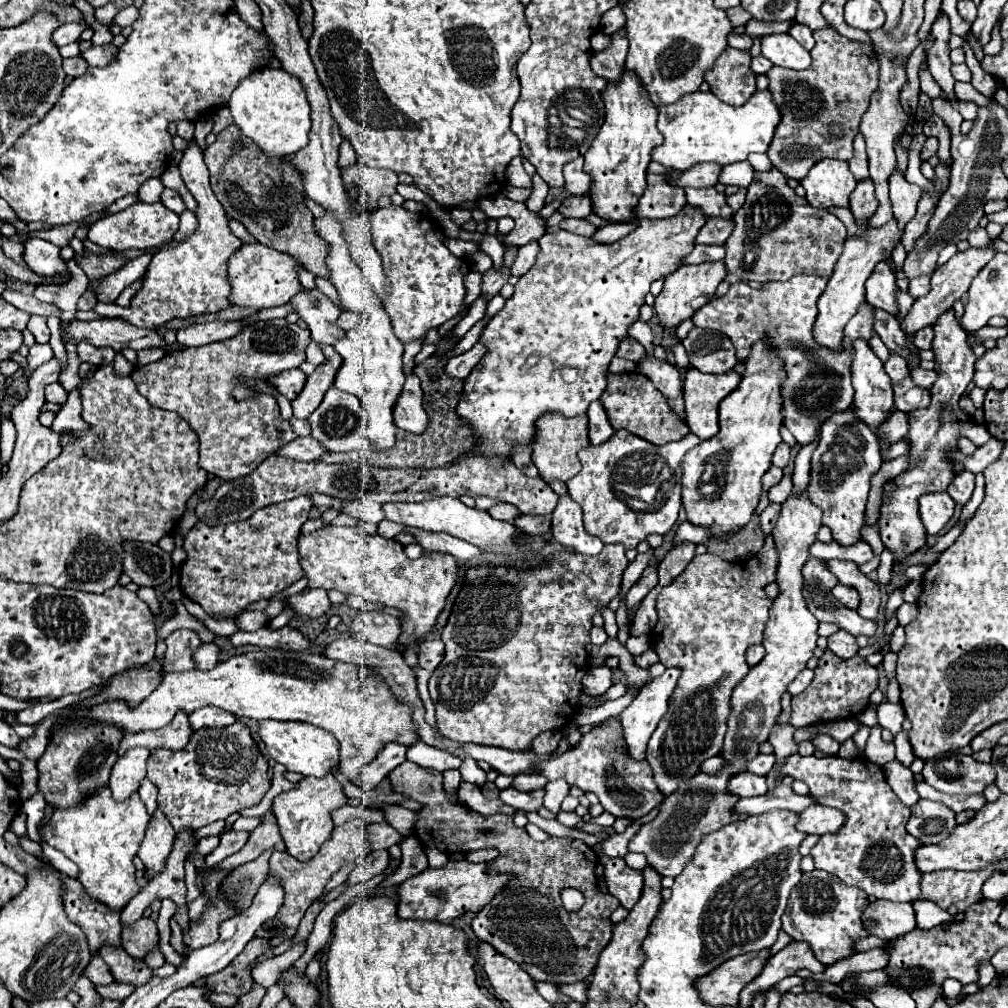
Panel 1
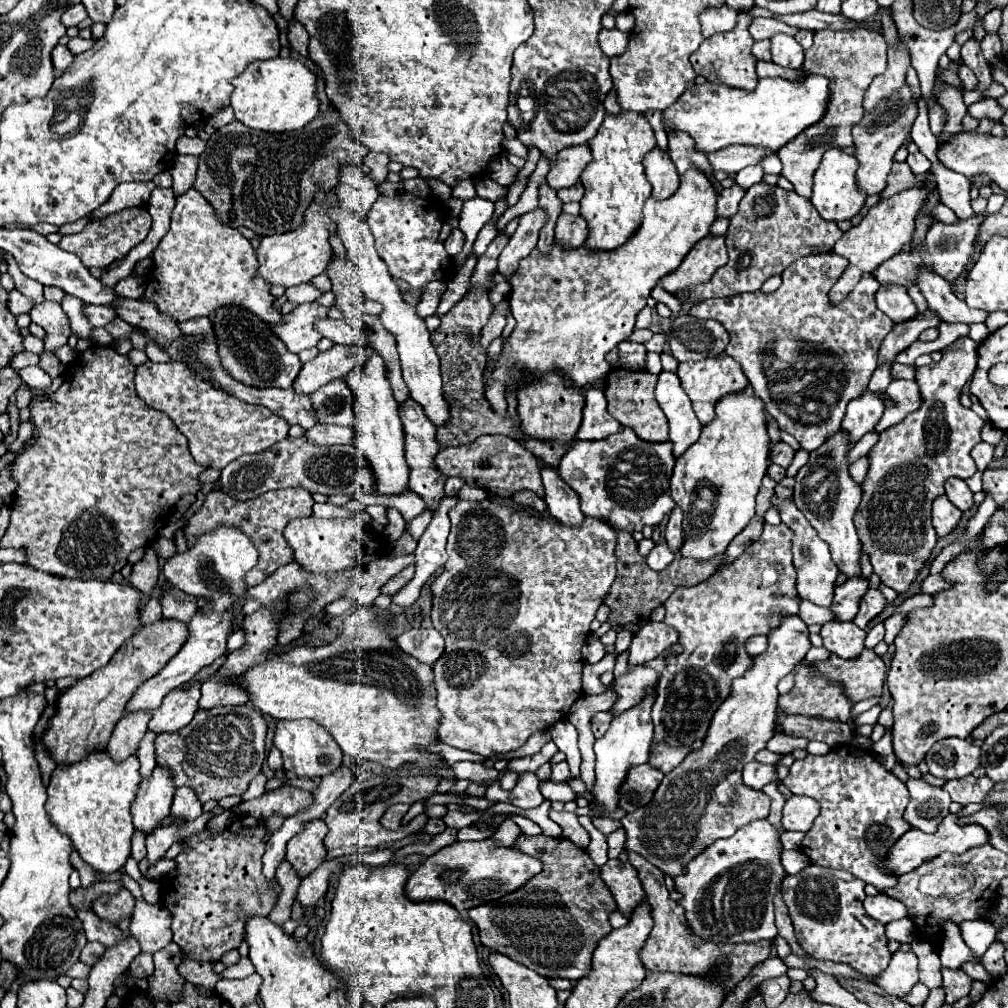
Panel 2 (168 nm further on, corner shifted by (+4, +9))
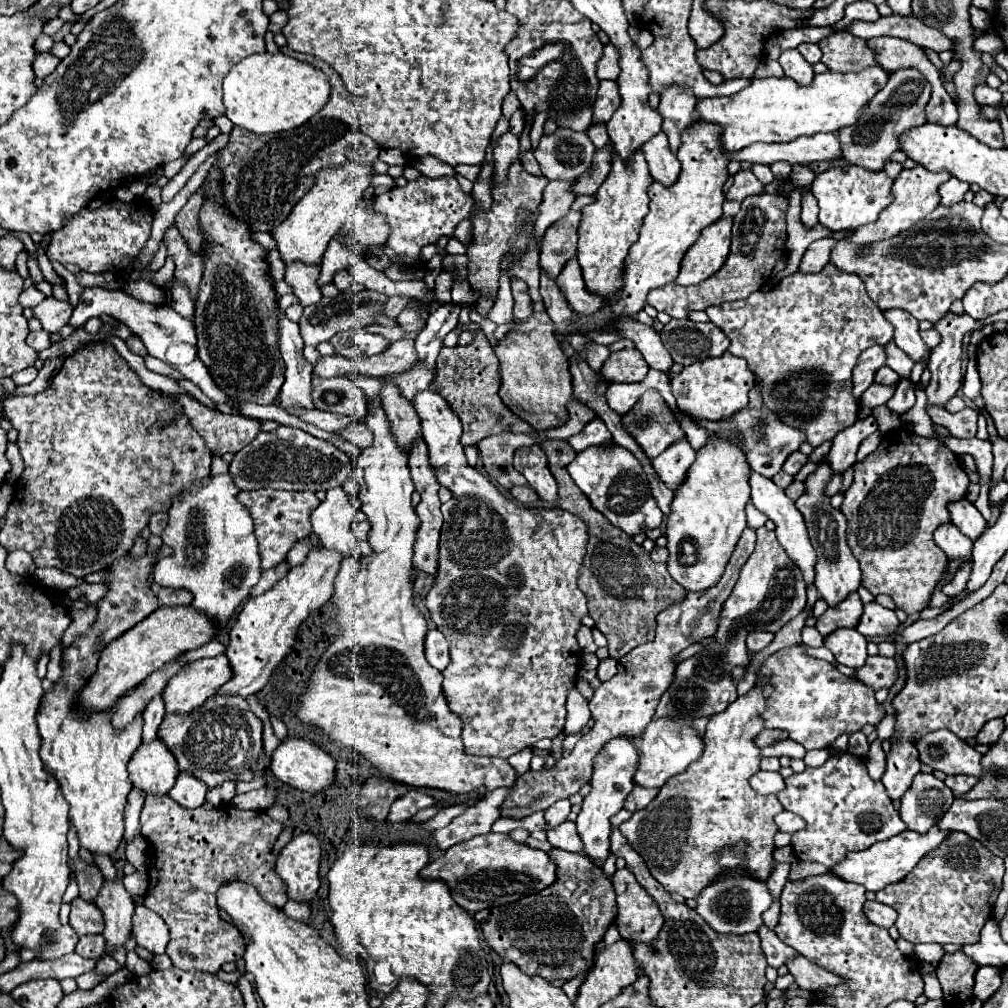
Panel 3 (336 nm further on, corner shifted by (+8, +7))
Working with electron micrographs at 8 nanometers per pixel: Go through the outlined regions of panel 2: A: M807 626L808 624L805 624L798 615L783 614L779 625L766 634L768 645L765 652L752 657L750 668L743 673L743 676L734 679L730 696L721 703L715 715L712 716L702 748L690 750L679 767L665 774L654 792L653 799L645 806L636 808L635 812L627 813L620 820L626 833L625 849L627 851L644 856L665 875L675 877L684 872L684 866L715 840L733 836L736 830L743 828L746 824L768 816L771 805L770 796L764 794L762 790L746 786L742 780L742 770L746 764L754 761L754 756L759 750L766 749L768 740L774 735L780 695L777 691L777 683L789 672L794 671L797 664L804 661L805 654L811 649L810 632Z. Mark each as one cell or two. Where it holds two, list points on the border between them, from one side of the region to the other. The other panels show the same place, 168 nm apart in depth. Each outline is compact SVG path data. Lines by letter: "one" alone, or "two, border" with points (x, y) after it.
A: one

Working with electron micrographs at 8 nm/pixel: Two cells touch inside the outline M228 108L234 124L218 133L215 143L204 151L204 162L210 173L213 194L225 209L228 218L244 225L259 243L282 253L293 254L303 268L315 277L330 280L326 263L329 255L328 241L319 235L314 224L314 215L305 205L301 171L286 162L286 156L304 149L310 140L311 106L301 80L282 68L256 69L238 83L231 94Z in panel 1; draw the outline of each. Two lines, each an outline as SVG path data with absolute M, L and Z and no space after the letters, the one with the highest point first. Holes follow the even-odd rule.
M282 68L254 70L234 89L228 103L234 125L271 156L294 155L309 144L311 106L299 77Z
M237 125L218 133L215 143L206 147L204 162L210 173L213 194L229 219L244 225L259 243L282 253L293 254L315 277L330 280L326 258L329 244L319 235L314 215L305 205L302 173L286 162L286 156L271 156L262 151Z

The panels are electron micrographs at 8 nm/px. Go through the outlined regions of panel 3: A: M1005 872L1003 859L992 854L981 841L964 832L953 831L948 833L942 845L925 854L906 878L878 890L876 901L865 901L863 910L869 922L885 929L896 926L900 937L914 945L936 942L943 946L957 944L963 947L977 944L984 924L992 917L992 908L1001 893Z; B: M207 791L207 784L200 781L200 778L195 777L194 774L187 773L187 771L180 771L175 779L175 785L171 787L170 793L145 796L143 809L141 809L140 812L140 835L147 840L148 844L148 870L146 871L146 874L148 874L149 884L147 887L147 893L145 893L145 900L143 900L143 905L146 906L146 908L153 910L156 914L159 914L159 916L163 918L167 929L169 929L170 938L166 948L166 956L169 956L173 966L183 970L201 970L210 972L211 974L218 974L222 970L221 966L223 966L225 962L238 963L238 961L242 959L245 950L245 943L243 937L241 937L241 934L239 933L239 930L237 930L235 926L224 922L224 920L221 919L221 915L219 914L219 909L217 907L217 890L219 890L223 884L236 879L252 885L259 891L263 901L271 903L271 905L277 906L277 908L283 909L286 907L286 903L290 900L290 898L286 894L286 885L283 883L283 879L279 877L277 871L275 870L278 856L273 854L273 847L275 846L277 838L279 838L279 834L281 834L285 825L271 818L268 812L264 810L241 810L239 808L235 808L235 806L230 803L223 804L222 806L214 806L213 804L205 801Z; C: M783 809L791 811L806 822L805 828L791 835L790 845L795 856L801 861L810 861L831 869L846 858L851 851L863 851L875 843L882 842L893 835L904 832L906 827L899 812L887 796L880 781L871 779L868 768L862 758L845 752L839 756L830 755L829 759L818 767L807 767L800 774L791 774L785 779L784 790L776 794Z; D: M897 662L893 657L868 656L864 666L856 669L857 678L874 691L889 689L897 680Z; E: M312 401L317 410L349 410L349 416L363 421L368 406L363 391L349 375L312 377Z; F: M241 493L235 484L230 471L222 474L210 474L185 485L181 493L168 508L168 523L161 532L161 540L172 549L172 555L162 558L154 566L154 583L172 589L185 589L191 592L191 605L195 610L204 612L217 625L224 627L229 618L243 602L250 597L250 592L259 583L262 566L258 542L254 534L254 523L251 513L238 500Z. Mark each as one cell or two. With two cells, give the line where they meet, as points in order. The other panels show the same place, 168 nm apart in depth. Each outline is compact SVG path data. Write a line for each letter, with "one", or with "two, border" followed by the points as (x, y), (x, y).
A: two, border (876, 901), (887, 904), (894, 911), (896, 914), (894, 925)
B: two, border (168, 794), (179, 804), (188, 808), (195, 808), (206, 802)
C: one
D: one
E: one
F: one

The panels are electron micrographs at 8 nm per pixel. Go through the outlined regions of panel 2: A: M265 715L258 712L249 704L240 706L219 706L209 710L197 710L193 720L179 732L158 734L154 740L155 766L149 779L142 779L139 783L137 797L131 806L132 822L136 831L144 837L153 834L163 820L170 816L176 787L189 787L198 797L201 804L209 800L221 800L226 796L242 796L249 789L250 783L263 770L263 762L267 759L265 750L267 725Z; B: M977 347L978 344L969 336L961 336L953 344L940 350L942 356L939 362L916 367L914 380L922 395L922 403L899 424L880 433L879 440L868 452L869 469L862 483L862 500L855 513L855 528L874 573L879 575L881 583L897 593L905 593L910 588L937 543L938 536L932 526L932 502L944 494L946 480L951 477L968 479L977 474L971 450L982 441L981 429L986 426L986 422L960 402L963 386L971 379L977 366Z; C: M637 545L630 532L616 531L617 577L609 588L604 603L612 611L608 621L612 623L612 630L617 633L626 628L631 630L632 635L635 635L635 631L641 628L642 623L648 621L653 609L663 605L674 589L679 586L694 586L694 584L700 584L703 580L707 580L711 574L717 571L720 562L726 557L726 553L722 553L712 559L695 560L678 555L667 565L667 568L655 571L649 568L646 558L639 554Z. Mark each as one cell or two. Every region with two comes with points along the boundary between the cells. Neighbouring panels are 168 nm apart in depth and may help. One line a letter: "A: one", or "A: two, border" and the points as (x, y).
A: two, border (157, 765), (160, 765), (169, 773), (170, 780), (175, 787)
B: one
C: one

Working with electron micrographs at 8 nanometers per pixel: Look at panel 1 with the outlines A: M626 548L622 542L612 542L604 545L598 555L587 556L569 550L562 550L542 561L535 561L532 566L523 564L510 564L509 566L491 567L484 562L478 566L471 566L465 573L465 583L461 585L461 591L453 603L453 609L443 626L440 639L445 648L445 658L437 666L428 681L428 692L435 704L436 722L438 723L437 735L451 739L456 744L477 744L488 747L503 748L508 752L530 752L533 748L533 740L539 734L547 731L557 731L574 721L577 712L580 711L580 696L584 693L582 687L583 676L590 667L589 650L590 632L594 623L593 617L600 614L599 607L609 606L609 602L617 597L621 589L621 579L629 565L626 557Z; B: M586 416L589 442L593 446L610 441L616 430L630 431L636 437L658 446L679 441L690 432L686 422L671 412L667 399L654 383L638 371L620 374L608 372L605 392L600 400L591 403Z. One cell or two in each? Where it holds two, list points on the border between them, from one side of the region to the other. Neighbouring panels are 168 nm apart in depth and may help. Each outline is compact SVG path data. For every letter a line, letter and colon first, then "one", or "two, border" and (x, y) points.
A: one
B: two, border (600, 400), (610, 424), (616, 429)

